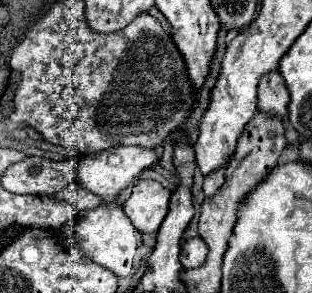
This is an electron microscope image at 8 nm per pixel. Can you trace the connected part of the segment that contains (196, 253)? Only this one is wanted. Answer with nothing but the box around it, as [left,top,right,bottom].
[181,236,207,268]

